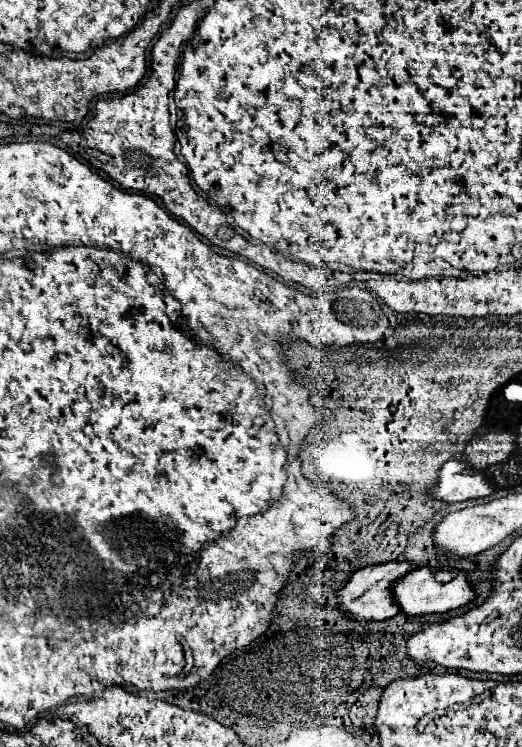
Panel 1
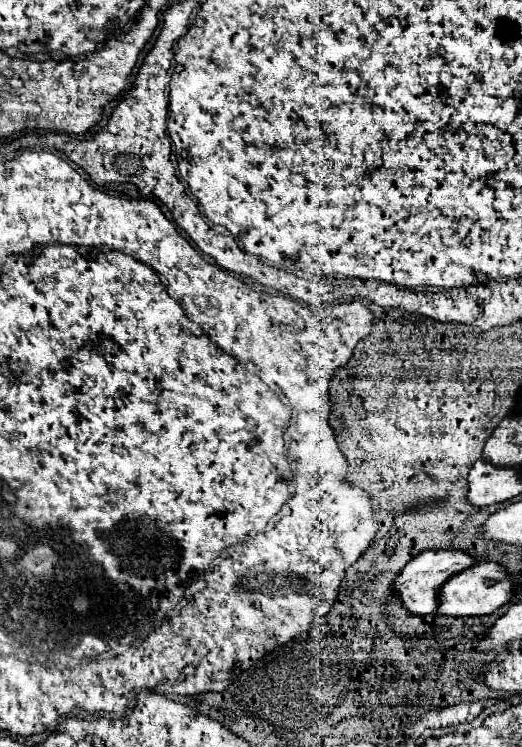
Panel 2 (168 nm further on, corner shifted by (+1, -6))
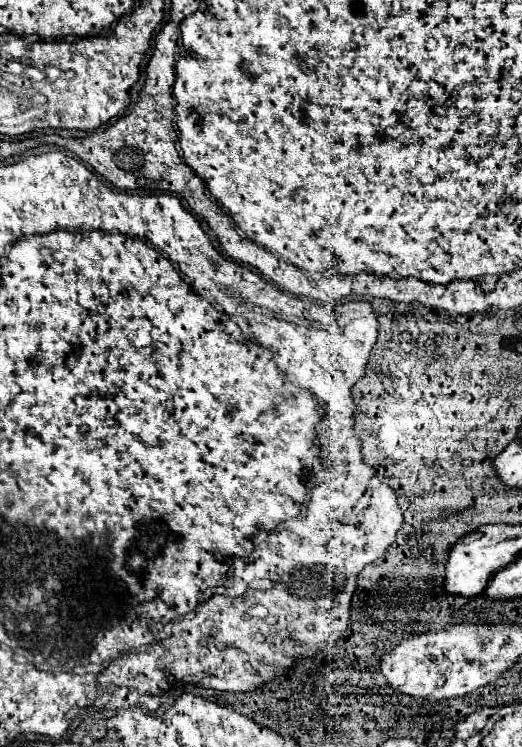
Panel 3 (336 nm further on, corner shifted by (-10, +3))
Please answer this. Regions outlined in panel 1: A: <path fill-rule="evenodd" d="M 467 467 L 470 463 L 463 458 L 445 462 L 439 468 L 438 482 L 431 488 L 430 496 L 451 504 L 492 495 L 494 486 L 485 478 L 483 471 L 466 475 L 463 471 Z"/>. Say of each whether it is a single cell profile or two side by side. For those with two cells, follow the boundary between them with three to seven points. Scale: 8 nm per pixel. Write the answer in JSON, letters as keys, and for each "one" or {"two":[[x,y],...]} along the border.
{"A":"one"}

